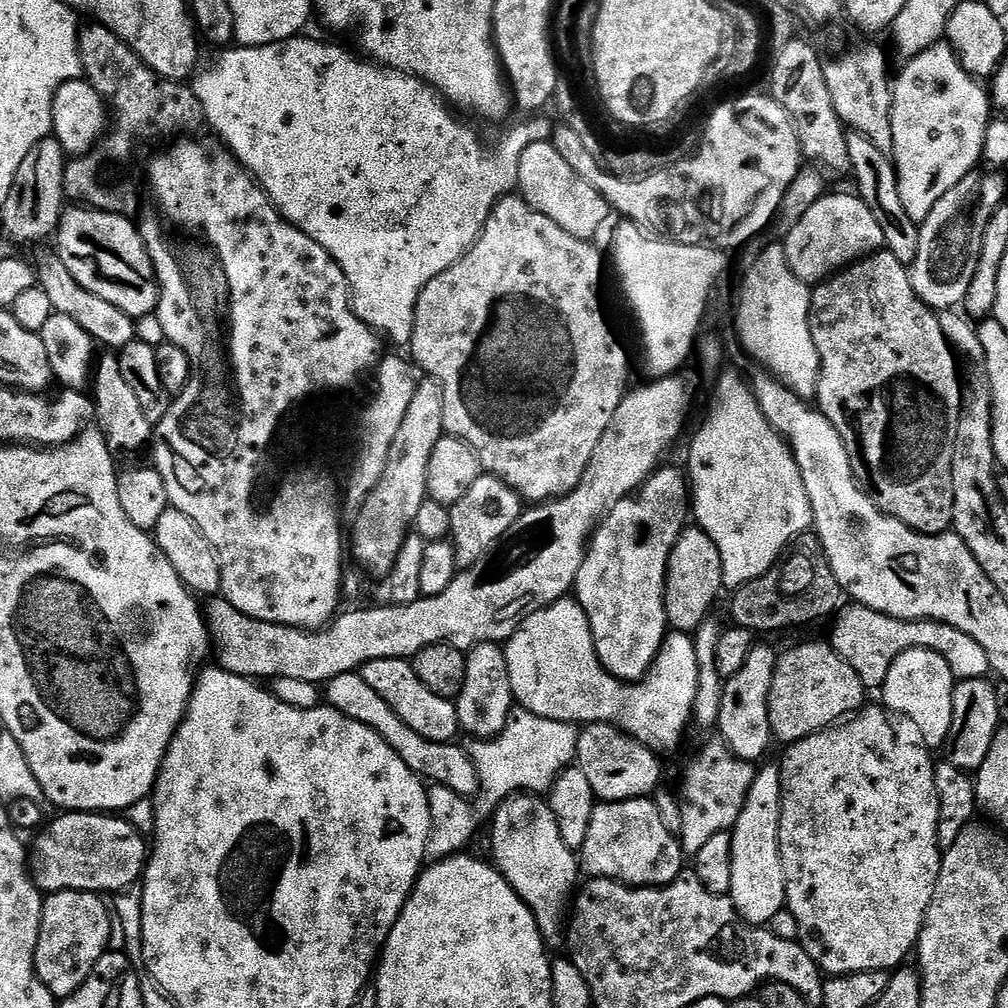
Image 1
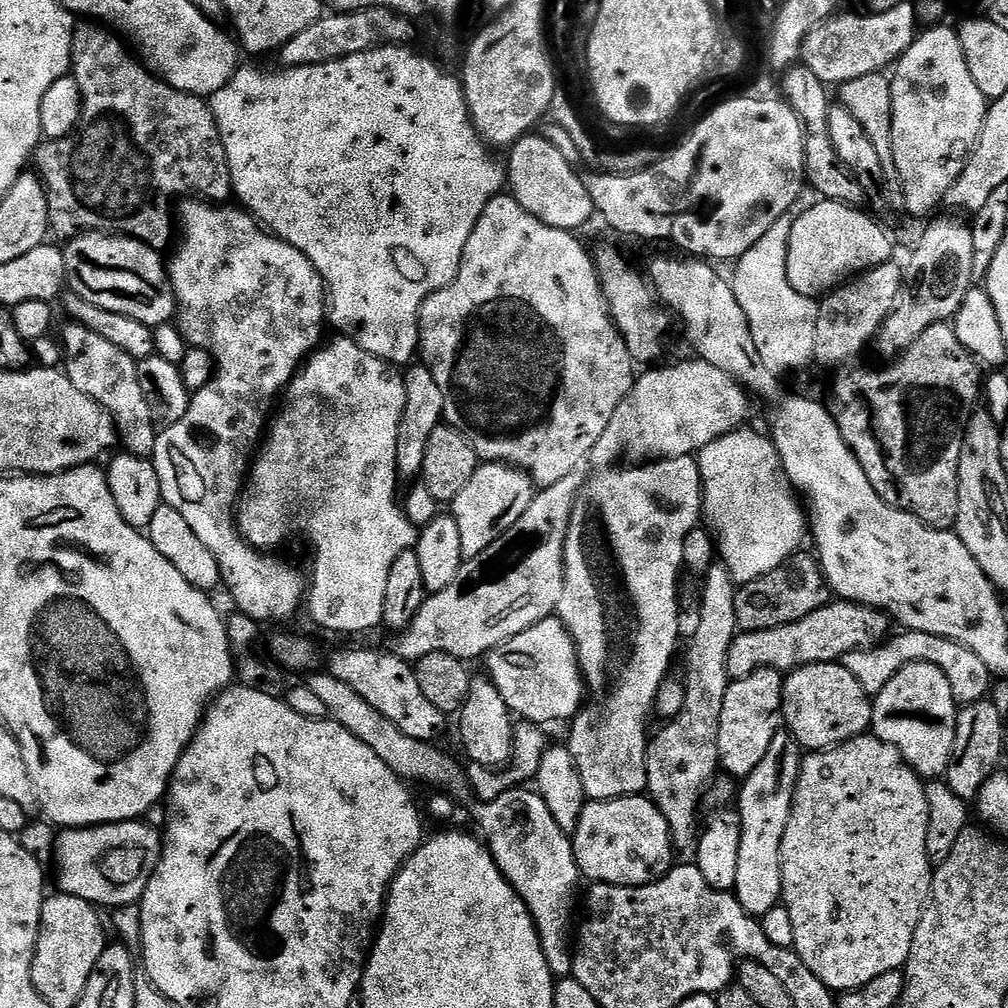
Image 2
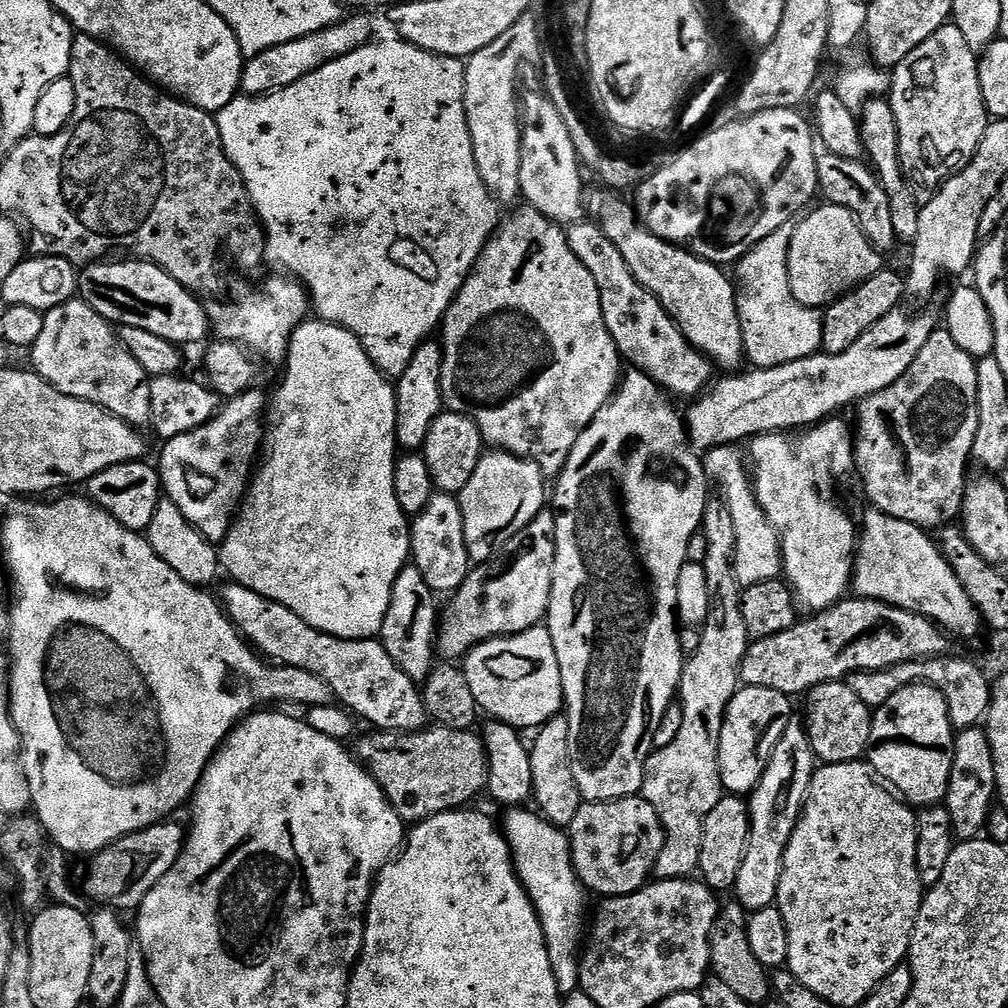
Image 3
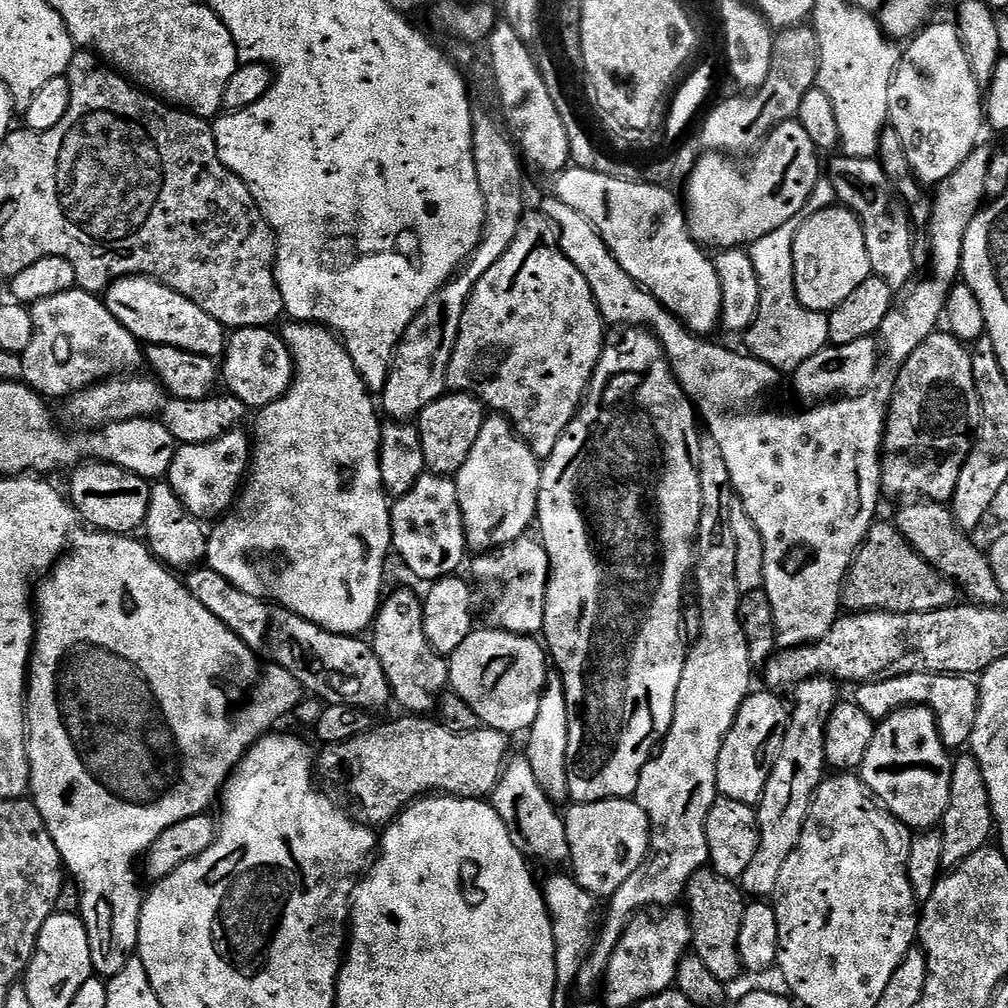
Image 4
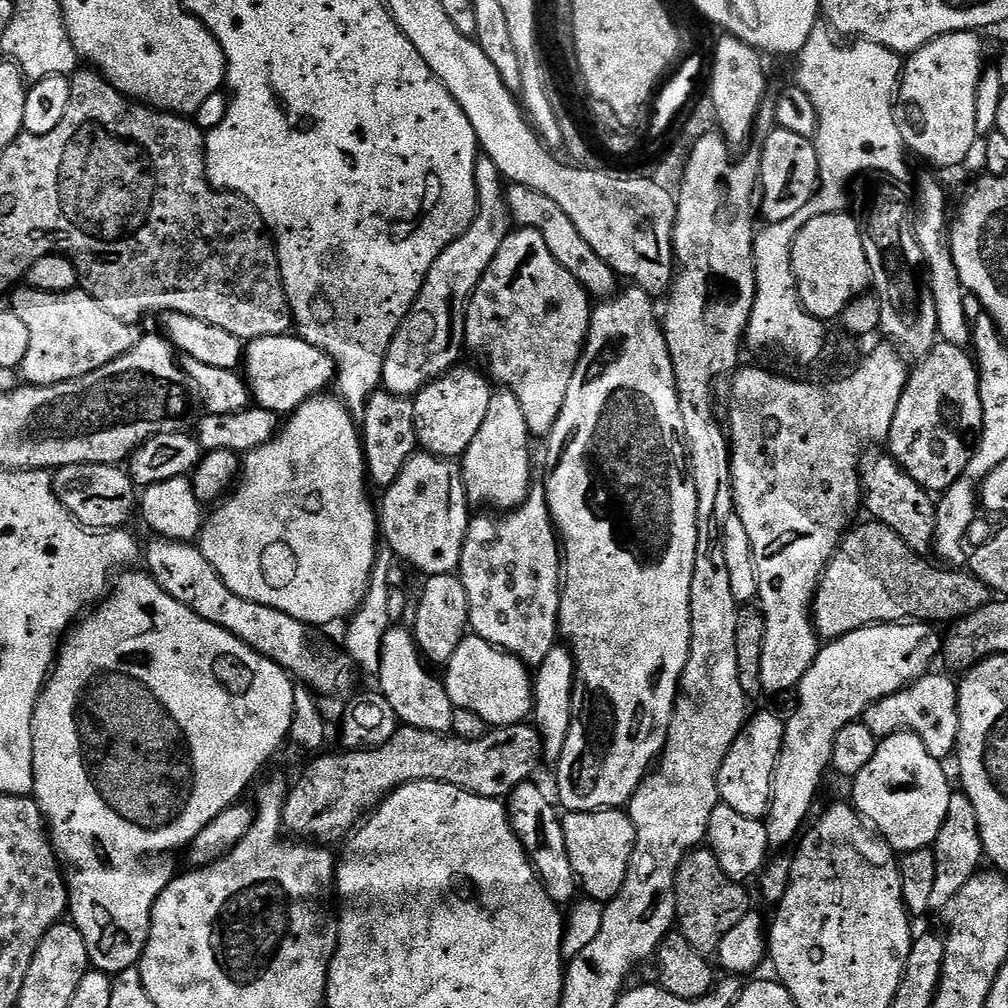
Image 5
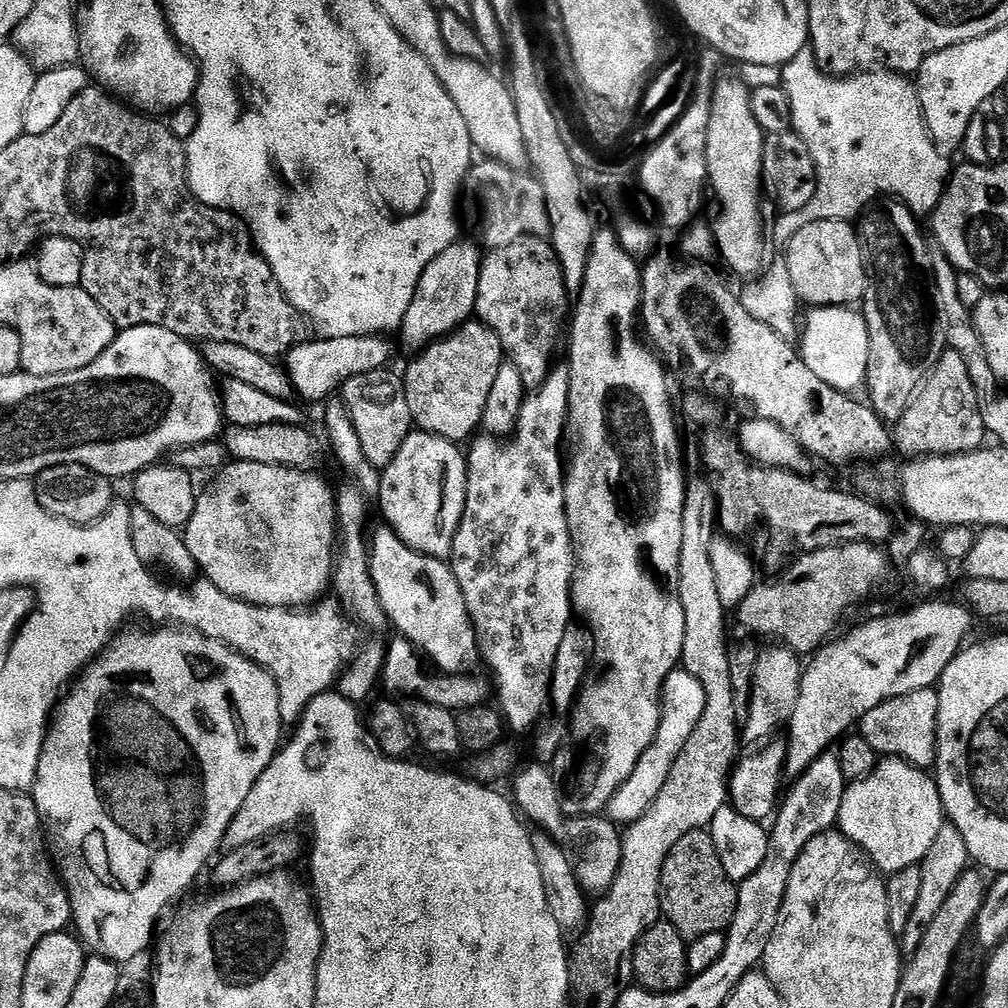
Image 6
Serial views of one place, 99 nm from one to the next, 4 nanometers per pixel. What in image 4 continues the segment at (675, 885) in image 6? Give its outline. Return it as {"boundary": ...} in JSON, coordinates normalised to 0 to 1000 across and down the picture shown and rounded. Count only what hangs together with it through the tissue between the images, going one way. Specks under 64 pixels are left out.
{"boundary":[[[699,859],[683,872],[682,893],[681,904],[683,913],[687,916],[686,943],[696,952],[708,970],[719,978],[725,977],[725,972],[730,972],[736,967],[732,931],[740,889],[735,878],[731,874],[716,871],[716,867]]]}

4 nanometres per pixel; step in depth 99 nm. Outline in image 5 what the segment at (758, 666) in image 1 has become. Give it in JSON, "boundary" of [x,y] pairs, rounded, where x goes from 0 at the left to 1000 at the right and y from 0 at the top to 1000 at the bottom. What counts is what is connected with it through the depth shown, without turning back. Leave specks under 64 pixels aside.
{"boundary":[[[754,706],[743,713],[738,722],[728,732],[728,740],[712,764],[712,788],[716,797],[740,812],[758,813],[766,798],[766,773],[770,767],[770,758],[774,754],[774,745],[778,739],[779,711],[770,706]]]}

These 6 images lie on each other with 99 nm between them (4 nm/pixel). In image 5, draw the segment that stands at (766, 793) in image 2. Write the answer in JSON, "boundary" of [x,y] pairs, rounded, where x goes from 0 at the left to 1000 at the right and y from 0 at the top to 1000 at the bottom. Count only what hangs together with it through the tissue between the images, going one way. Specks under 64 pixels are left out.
{"boundary":[[[921,617],[862,619],[860,623],[852,623],[835,633],[820,636],[814,642],[804,665],[800,665],[792,680],[794,695],[790,698],[790,707],[786,711],[783,709],[778,719],[778,739],[766,773],[766,798],[760,811],[762,836],[767,842],[781,842],[778,840],[782,836],[785,838],[795,828],[802,805],[810,794],[810,785],[817,774],[817,765],[822,765],[827,732],[831,732],[831,724],[835,724],[835,720],[840,718],[850,717],[864,698],[890,687],[900,679],[905,679],[911,673],[922,670],[926,666],[925,658],[931,655],[934,647],[934,624]]]}

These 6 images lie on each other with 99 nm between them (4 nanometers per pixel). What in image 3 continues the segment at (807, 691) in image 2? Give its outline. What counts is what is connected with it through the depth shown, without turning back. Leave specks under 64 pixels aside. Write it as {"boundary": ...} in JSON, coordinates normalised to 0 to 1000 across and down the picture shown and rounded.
{"boundary":[[[824,675],[818,679],[812,679],[800,688],[800,694],[802,735],[807,751],[813,758],[847,756],[860,747],[866,703],[861,702],[859,696],[855,696],[855,692],[851,692],[851,688],[847,688],[847,685],[843,685],[838,676]]]}

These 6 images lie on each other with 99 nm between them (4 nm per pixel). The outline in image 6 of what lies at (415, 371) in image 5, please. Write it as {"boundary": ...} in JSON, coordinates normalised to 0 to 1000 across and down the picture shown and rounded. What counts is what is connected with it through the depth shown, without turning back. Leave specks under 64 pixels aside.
{"boundary":[[[453,240],[438,248],[438,252],[435,252],[435,256],[431,256],[431,260],[419,268],[411,300],[407,300],[407,308],[403,308],[403,315],[395,326],[395,333],[401,336],[403,344],[420,347],[447,333],[457,321],[469,316],[476,265],[479,262],[480,254],[474,243]]]}

